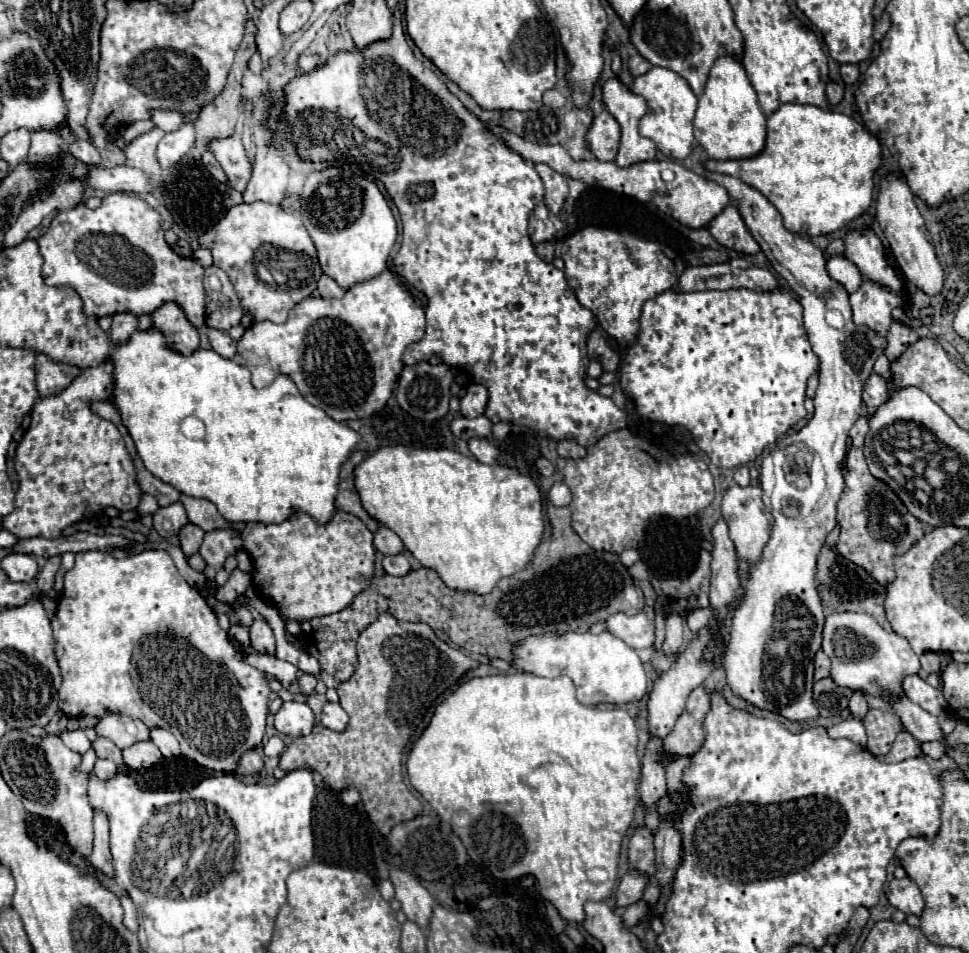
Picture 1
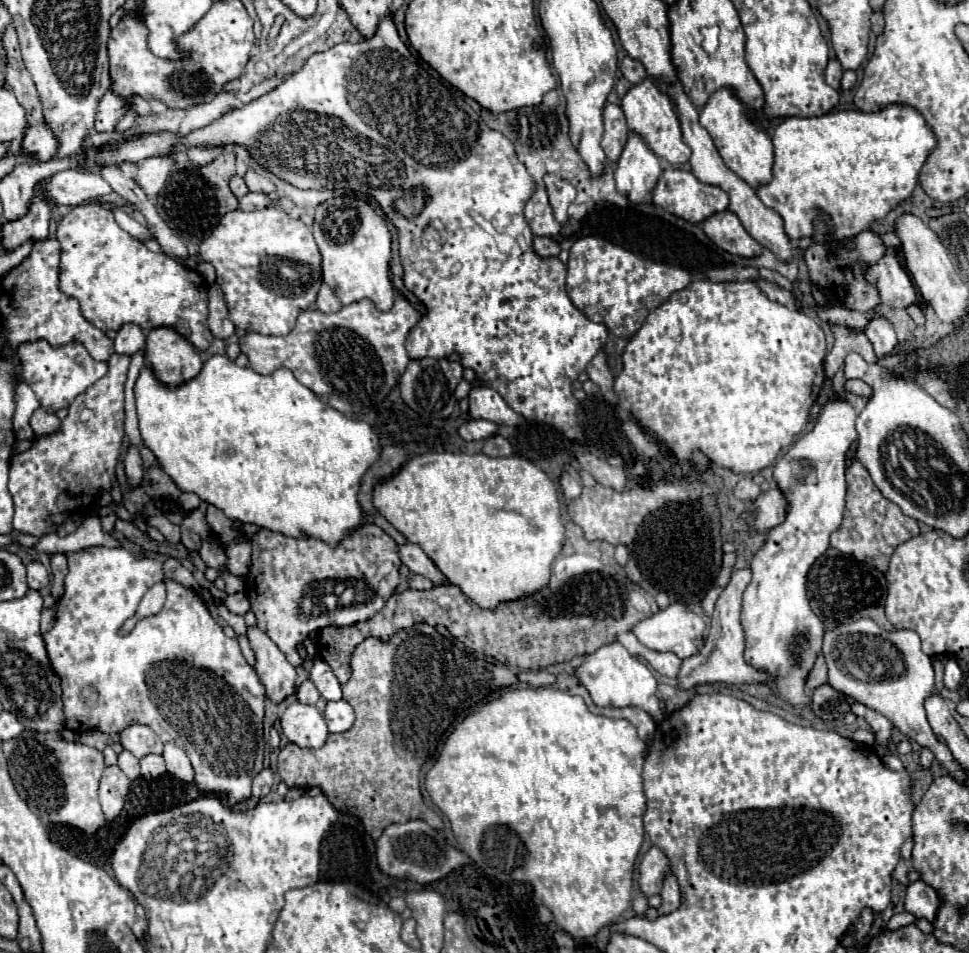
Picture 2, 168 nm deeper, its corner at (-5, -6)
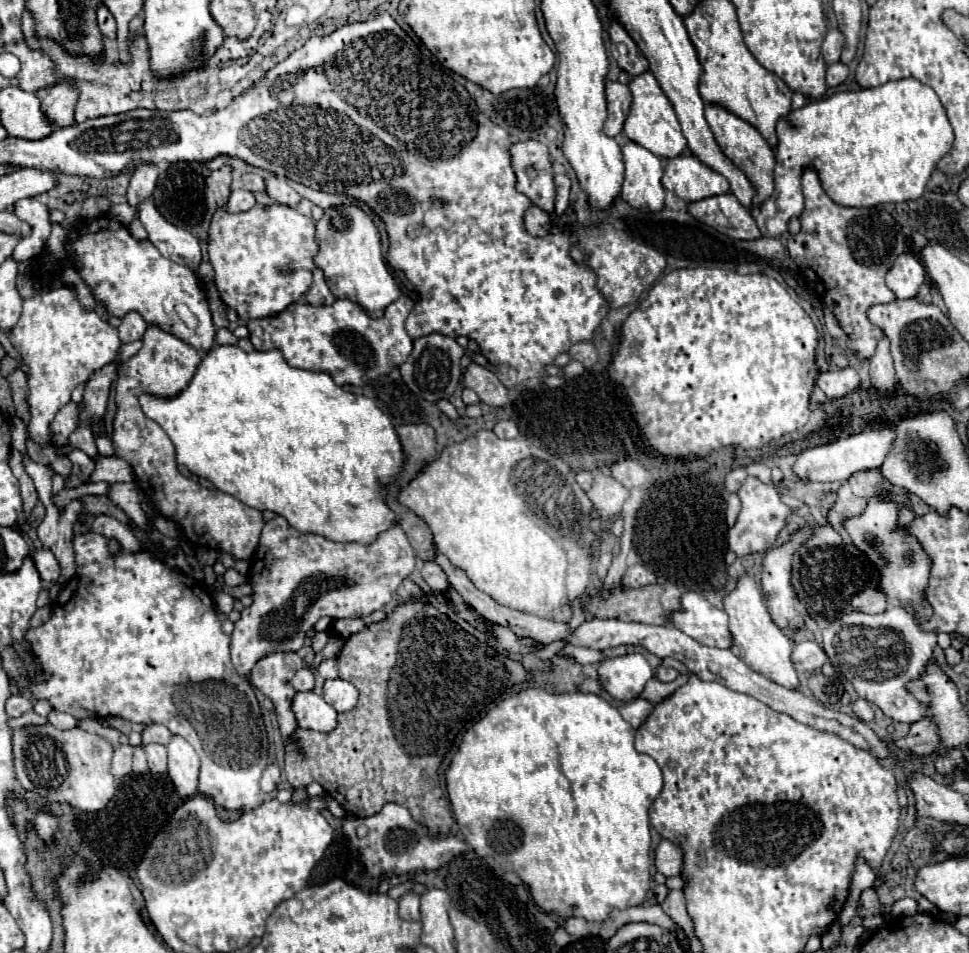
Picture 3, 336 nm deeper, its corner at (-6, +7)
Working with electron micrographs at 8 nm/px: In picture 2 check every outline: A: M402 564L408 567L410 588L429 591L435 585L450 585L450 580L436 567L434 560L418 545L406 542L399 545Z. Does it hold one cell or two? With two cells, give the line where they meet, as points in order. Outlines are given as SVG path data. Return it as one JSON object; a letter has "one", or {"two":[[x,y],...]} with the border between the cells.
{"A":{"two":[[411,573],[422,574],[434,585]]}}

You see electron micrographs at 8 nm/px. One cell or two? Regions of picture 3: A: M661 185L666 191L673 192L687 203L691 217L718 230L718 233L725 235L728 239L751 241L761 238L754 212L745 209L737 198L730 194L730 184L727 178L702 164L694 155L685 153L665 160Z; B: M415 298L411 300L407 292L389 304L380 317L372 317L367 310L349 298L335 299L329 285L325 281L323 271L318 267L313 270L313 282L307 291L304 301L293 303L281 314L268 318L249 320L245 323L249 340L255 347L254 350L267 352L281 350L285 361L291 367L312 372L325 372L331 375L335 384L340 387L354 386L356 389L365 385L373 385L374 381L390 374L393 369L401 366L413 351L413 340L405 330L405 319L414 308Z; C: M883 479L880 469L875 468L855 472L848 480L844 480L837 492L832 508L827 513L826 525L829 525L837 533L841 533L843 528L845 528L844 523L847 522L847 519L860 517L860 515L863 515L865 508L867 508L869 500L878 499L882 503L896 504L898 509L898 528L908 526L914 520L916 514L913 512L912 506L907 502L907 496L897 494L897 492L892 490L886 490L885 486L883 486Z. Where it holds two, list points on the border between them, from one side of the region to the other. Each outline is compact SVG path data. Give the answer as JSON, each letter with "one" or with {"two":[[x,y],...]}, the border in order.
{"A":{"two":[[729,193],[709,195],[687,204]]},"B":{"two":[[303,301],[312,305],[329,304],[335,301]]},"C":"one"}

